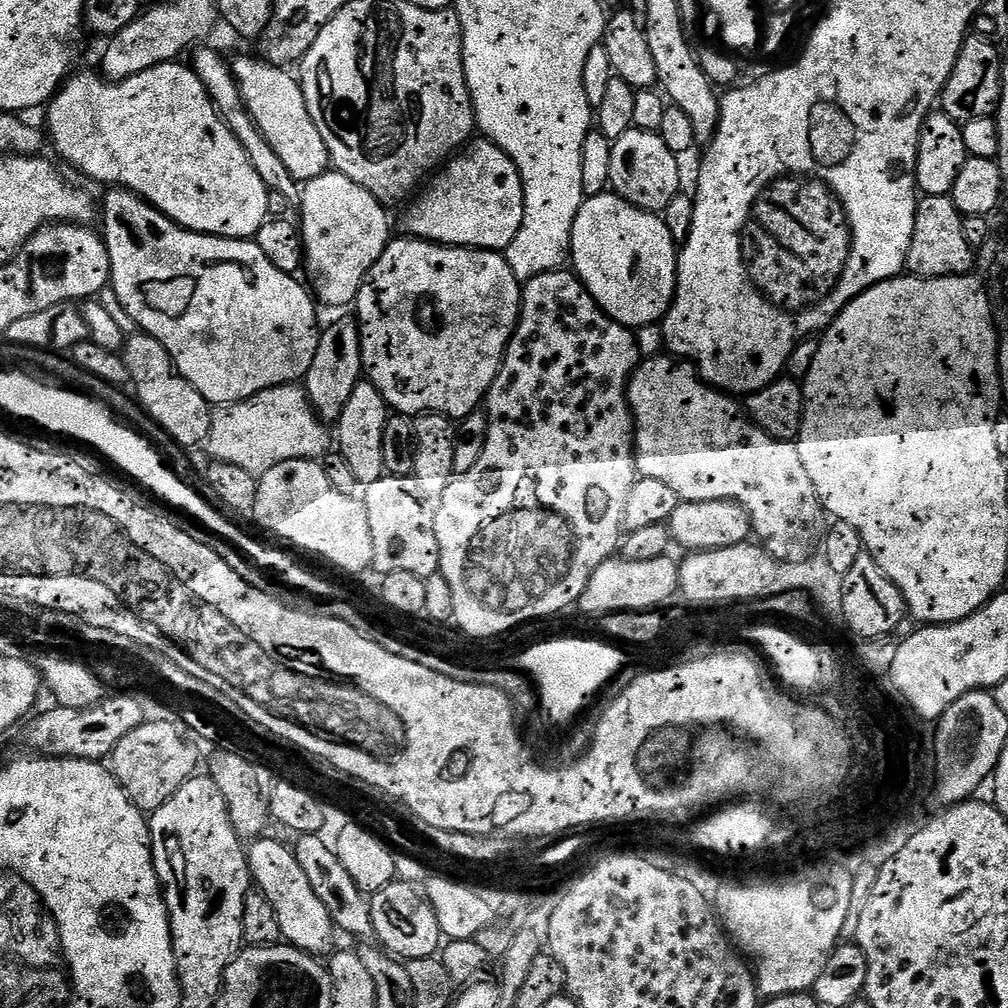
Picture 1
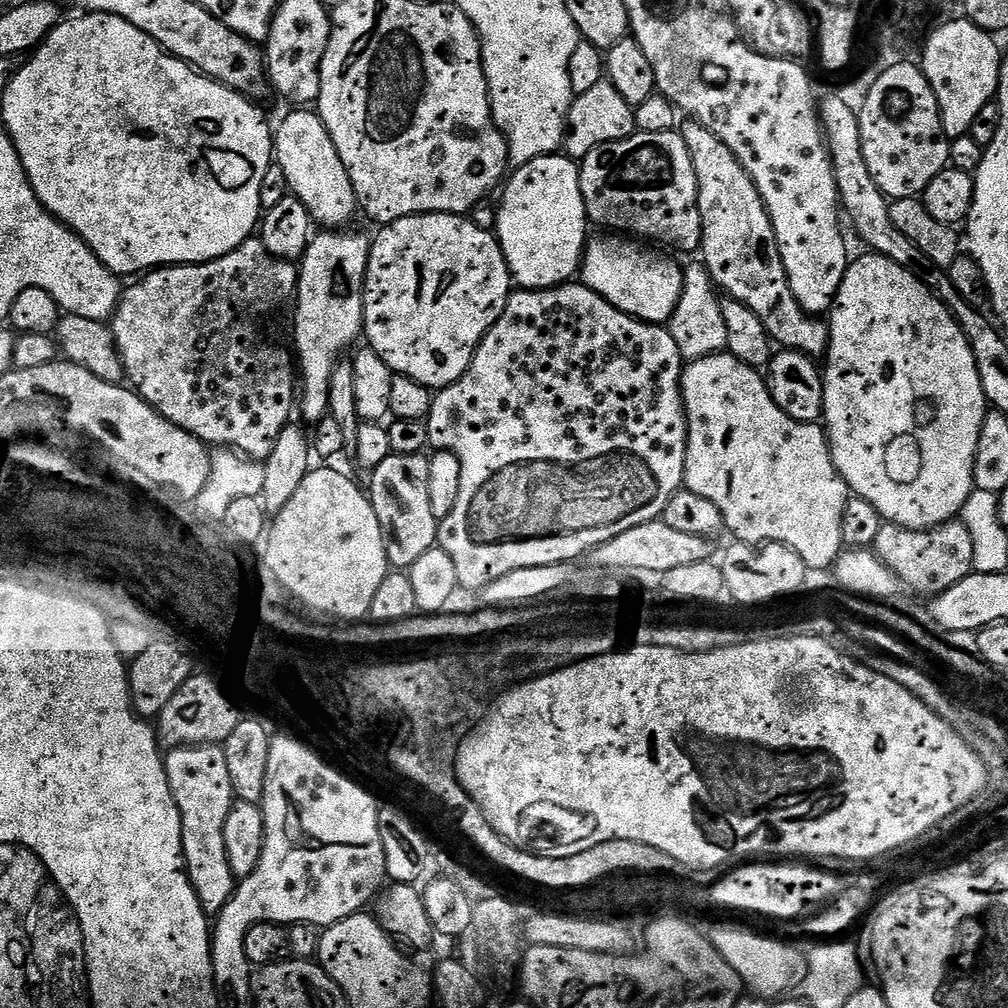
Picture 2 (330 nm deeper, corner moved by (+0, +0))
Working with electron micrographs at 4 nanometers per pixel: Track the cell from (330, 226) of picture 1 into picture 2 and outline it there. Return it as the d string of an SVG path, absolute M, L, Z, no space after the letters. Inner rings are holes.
M292 110L292 113L274 128L274 160L286 173L288 191L297 196L310 210L313 221L328 230L340 230L352 215L357 215L358 205L350 174L338 158L338 150L320 120L312 110Z

